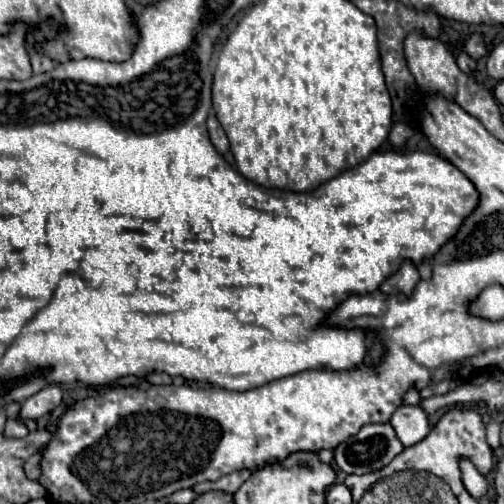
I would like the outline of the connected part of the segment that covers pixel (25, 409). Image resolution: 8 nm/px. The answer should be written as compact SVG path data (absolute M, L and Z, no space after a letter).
M47 385L39 393L31 395L21 405L21 419L39 419L45 413L51 413L61 403L61 389L57 385Z

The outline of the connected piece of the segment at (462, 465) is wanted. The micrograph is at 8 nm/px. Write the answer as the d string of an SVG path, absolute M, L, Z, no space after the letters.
M461 457L459 459L459 469L461 469L461 479L465 489L469 491L471 497L475 497L477 501L481 501L483 497L487 497L487 489L489 489L489 481L485 475L481 475L475 467L475 463L469 457Z

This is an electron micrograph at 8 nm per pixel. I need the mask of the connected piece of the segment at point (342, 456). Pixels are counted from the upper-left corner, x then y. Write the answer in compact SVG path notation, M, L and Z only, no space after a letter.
M369 423L335 449L335 463L345 473L365 475L389 465L403 451L389 423Z

